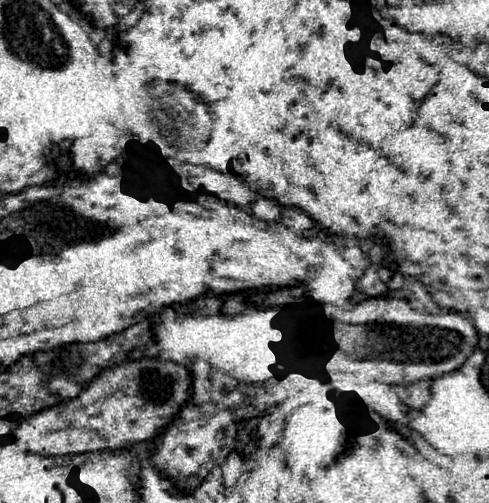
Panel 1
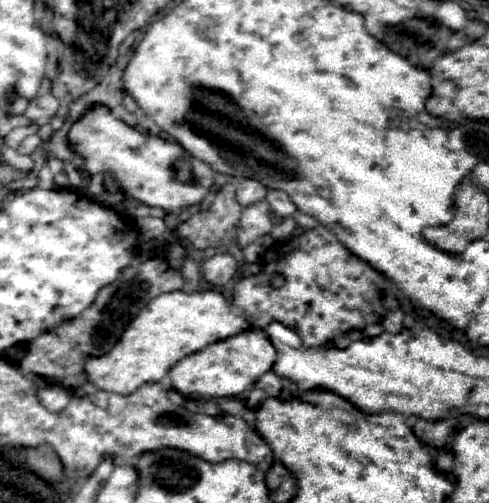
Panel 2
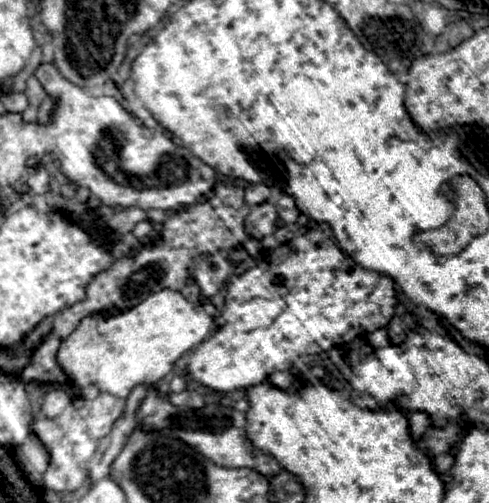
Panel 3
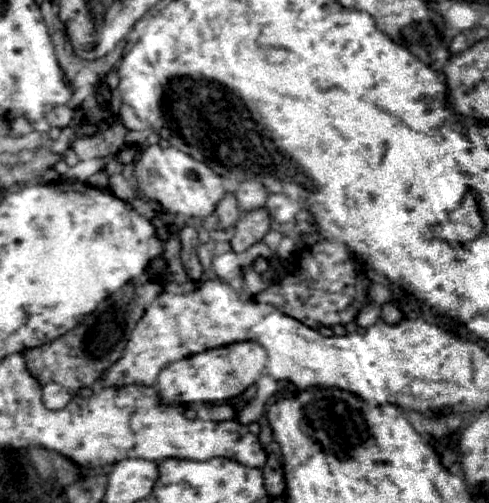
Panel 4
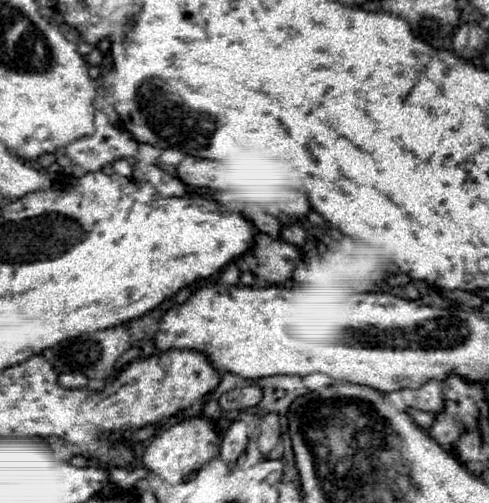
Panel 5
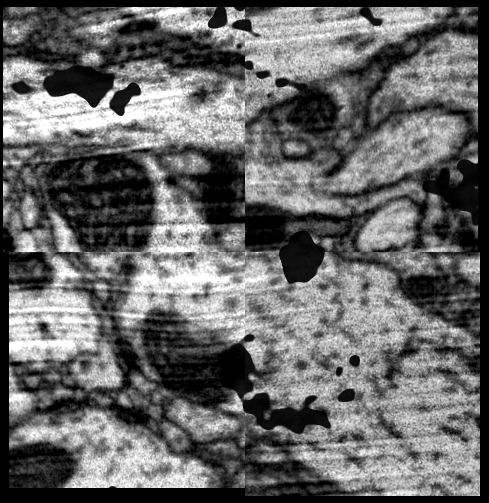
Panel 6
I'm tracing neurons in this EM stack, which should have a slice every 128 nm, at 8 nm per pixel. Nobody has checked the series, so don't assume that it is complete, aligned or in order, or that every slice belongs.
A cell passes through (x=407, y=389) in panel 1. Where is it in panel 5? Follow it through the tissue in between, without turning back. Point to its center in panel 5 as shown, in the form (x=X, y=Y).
(x=430, y=401)

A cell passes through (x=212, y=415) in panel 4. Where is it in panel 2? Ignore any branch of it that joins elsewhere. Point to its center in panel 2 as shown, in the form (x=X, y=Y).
(x=200, y=406)

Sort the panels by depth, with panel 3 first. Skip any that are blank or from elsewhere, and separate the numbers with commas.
3, 2, 4, 6, 5, 1

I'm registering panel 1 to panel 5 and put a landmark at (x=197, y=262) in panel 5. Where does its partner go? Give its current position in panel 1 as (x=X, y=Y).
(x=192, y=271)

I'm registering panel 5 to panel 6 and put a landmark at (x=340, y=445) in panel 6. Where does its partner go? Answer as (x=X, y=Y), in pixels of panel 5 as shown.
(x=352, y=196)

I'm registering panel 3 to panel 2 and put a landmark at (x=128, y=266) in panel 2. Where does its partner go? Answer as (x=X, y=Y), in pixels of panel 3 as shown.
(x=129, y=266)

